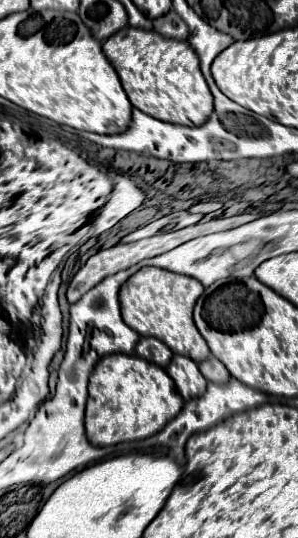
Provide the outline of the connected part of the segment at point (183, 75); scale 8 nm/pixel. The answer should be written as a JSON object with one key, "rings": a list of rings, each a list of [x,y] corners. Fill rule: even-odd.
{"rings":[[[124,27],[102,45],[116,69],[130,103],[142,113],[176,125],[202,125],[212,113],[212,93],[200,73],[198,55],[186,41],[166,39],[160,33]]]}

